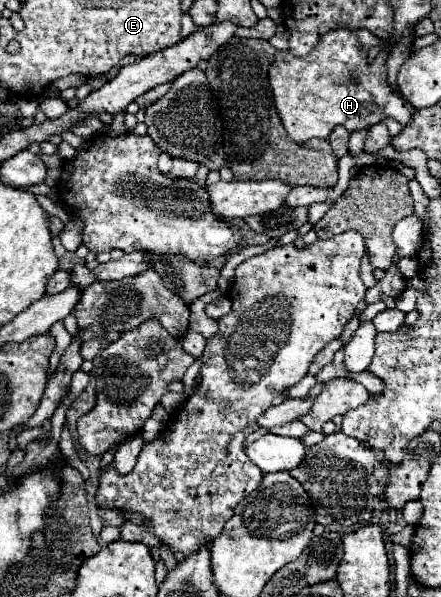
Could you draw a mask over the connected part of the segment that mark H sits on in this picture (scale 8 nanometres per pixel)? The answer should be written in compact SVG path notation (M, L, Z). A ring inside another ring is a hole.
M364 28L330 30L310 54L300 58L288 50L278 52L270 68L270 86L290 138L294 142L328 138L336 126L344 126L350 132L366 130L384 118L394 118L402 126L408 126L416 110L390 88L386 80L386 58L386 40L376 40L376 36ZM376 44L384 46L384 50L374 60L368 60L368 52Z

